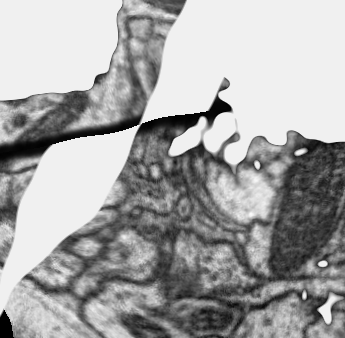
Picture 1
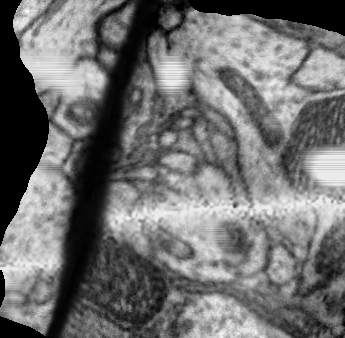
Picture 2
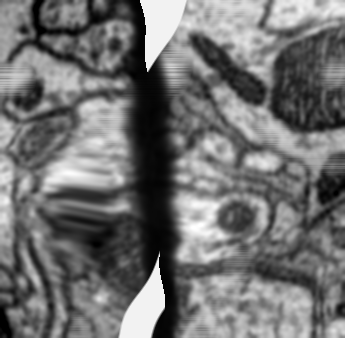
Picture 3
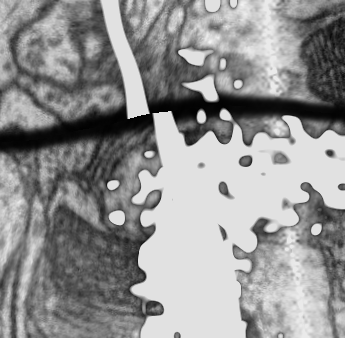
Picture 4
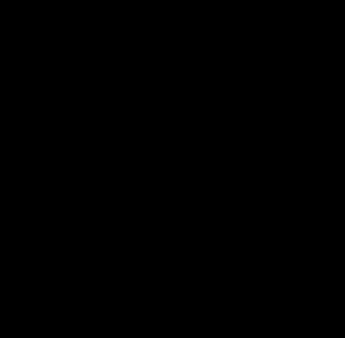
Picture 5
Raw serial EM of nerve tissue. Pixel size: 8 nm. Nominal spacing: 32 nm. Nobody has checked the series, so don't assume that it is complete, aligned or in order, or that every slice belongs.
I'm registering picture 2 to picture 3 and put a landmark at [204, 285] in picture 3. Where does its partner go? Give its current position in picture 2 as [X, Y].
[200, 302]

